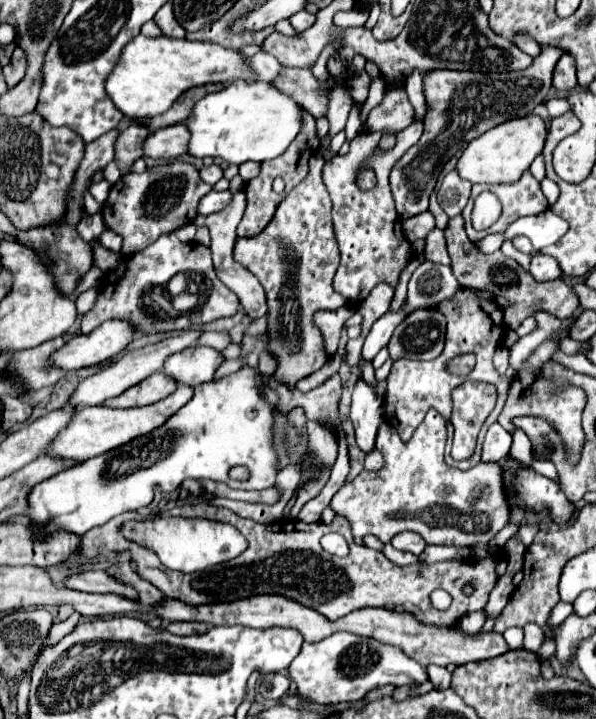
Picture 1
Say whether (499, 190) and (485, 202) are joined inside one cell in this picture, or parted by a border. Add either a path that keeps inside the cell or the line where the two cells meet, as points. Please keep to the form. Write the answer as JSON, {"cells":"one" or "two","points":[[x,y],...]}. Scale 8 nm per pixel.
{"cells":"two","points":[[484,230],[492,227],[499,220],[502,213],[502,205],[499,198],[494,193],[482,190],[480,195],[476,196],[474,200],[471,214]]}

